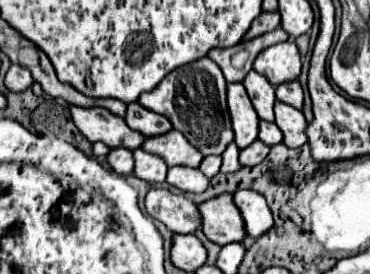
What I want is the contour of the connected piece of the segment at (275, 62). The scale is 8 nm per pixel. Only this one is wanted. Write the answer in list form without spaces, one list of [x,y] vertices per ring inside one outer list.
[[[293,41],[277,43],[255,59],[253,69],[257,73],[265,75],[269,79],[269,83],[275,87],[281,83],[287,83],[287,81],[295,81],[301,75],[299,49]]]

